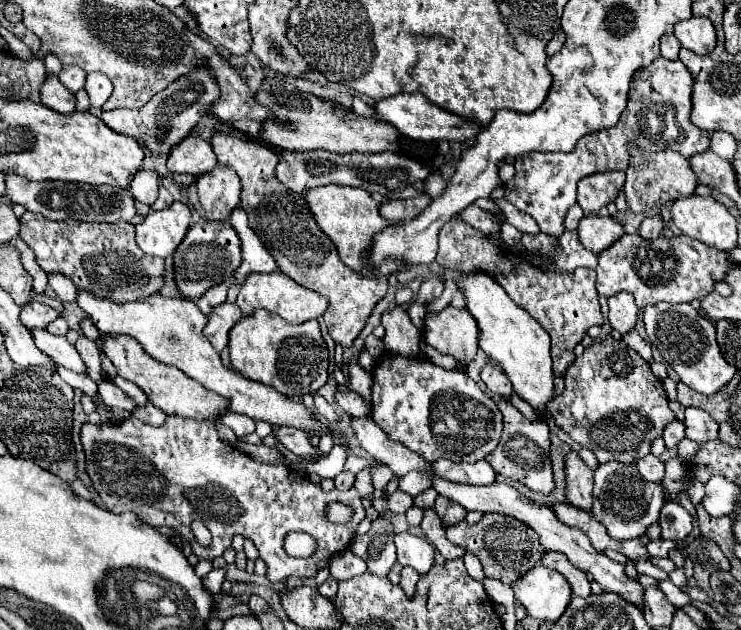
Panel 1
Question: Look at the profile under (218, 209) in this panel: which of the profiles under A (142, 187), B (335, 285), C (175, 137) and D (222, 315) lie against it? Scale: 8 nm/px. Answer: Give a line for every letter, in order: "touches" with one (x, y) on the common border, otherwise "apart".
A: apart
B: touches (238, 179)
C: apart
D: apart

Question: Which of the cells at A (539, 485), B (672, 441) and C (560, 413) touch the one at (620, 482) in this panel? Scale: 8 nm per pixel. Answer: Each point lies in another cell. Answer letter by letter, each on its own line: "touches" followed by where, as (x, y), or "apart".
A: apart
B: apart
C: touches (618, 461)

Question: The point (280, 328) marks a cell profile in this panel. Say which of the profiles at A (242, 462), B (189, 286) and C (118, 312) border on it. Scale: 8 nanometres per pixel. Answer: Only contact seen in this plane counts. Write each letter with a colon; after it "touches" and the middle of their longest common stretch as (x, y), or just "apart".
A: apart
B: apart
C: touches (265, 384)

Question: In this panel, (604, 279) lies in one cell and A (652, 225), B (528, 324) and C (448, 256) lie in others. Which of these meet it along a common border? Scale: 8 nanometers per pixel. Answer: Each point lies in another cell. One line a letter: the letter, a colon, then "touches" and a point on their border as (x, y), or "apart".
A: touches (646, 238)
B: apart
C: touches (595, 281)

